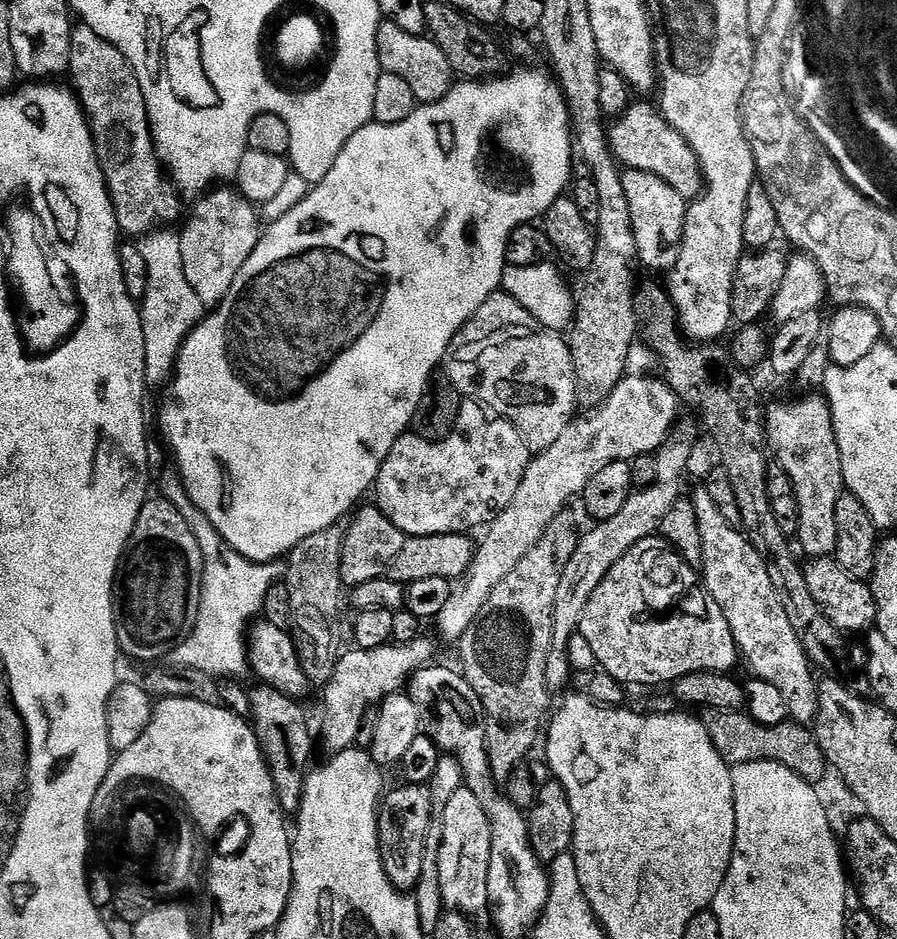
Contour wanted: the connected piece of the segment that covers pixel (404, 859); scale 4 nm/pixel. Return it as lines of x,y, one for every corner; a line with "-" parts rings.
402,783
401,788
383,793
378,818
378,834
380,835
380,857
382,866
390,878
390,882
401,892
413,891
419,875
422,874
422,858
424,840
430,830
432,820
431,792
423,784

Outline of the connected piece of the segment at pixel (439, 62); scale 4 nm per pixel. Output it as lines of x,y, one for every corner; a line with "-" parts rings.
385,19
377,30
377,54
381,69
406,82
406,86
420,104
438,102
454,86
452,67
440,47
427,35
406,33
390,19

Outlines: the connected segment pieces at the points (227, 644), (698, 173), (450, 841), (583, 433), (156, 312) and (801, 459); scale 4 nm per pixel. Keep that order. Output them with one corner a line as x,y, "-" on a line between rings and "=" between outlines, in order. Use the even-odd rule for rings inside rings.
174,470
164,473
160,478
161,497
171,502
186,519
187,525
194,532
199,549
202,550
203,578
202,613
195,622
194,630
172,652
171,663
189,665
192,669
202,670
206,674
240,676
249,671
248,646
246,639
248,627
257,619
270,592
272,582
285,579
287,563
272,561
269,564
256,564
238,554
225,542
213,523
194,504
186,494
180,475
=
631,103
625,112
613,121
614,126
607,131
609,151
625,169
646,171
664,180
687,202
703,193
706,178
698,155
685,138
672,127
661,113
648,104
=
465,786
456,790
445,808
443,838
444,843
437,858
443,903
453,912
468,914
473,908
483,913
489,907
487,874
490,870
491,828
487,817
481,814
476,796
=
625,375
604,404
587,414
577,415
553,444
529,459
520,487
523,498
498,514
487,529
492,553
473,559
468,575
453,587
446,606
442,606
436,616
434,627
440,631
442,639
459,642
463,638
482,606
486,606
494,586
514,570
523,555
539,542
544,531
553,527
556,517
565,511
564,503
571,496
579,497
598,470
610,466
610,462
636,462
639,456
651,457
673,435
678,424
677,393
672,392
663,379
632,375
=
153,230
145,235
138,244
142,258
146,258
146,270
148,271
148,289
140,308
140,321
144,327
144,374
149,385
161,384
161,386
169,383
176,367
176,355
179,354
185,338
200,323
206,312
206,305
200,301
198,294
194,294
184,273
180,257
179,235
175,231
173,233
166,231
170,230
=
823,395
820,396
804,396
801,400
792,400
789,404
772,404
767,405
766,408
766,444
772,452
776,455
776,460
780,463
782,471
788,475
788,480
792,483
792,492
796,495
796,504
800,507
800,521
796,524
796,536
800,539
799,551
805,552
808,558
817,557
831,557
836,550
836,543
838,542
838,526
836,525
836,507
838,506
838,498
845,491
844,475
842,474
842,458
838,454
838,442
834,434
834,426
832,425
832,408
828,405
827,399

